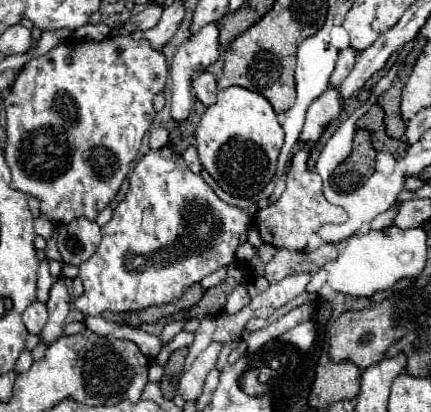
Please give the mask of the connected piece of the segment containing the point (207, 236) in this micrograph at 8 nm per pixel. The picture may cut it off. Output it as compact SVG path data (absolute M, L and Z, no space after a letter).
M169 145L151 150L135 165L125 199L113 209L111 221L101 227L103 239L95 255L79 265L85 291L75 299L75 307L85 315L101 315L103 311L139 311L143 307L177 301L193 283L199 283L205 275L235 259L239 237L247 231L249 221L247 211L223 203L203 177L193 175Z

